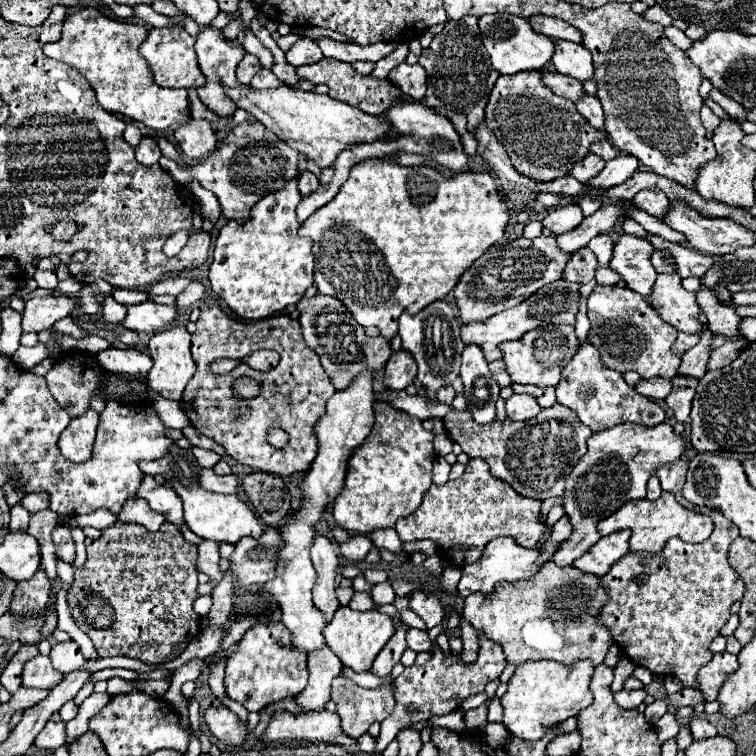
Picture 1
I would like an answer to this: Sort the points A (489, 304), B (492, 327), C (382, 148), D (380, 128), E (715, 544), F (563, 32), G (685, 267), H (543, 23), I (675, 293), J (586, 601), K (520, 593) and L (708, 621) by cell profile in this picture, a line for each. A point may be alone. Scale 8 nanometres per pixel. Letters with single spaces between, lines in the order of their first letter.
A
B
C
D
E L
F H
G
I
J K

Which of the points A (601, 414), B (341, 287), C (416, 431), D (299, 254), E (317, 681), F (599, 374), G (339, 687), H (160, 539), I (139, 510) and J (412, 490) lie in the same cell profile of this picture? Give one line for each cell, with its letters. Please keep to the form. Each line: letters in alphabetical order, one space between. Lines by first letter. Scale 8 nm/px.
A F
B
C J
D
E
G
H
I

